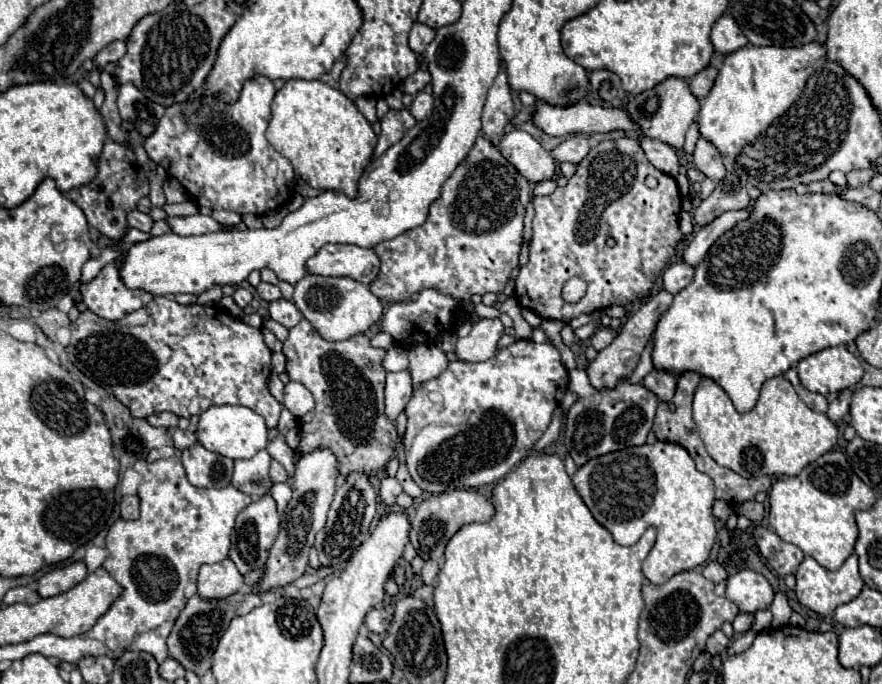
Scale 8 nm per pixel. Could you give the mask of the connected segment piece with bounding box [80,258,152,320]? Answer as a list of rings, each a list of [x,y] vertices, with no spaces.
[[[120,258],[104,266],[92,282],[80,284],[82,302],[86,308],[106,320],[120,320],[122,316],[144,308],[152,300],[152,294],[144,290],[126,288],[120,280],[118,266]]]

